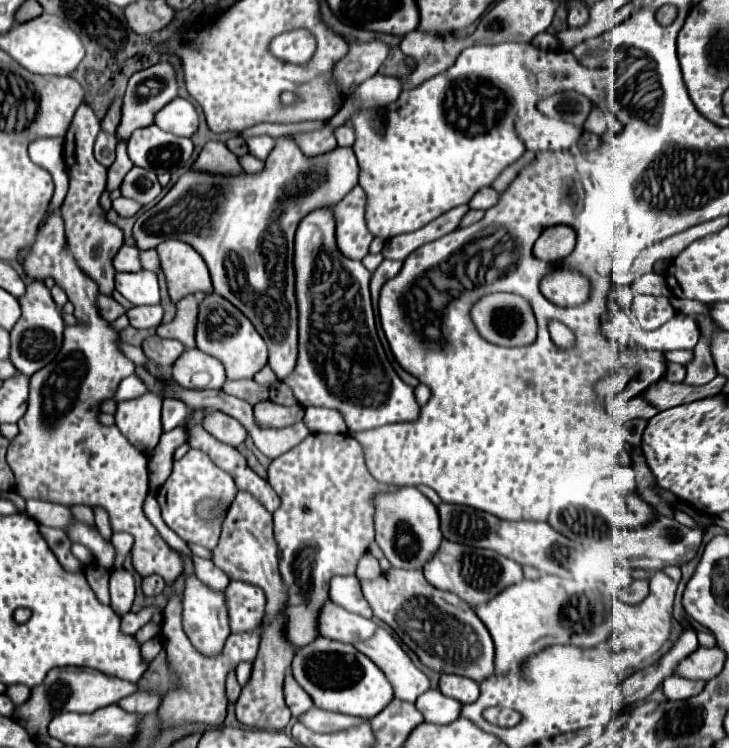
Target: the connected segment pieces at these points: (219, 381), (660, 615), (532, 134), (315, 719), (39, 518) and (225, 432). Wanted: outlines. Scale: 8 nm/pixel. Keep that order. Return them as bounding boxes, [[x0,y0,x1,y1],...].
[[173,348,225,388],[609,572,677,662],[515,110,583,152],[297,708,363,732],[27,500,73,530],[203,408,247,446]]

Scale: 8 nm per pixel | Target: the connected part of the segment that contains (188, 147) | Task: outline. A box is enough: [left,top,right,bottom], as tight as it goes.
[127,124,193,172]

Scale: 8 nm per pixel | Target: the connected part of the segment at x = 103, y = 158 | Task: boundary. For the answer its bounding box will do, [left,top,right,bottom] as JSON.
[95,132,117,166]

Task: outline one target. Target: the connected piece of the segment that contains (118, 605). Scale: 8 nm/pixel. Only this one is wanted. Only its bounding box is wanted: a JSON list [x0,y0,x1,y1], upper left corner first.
[111,570,135,616]

